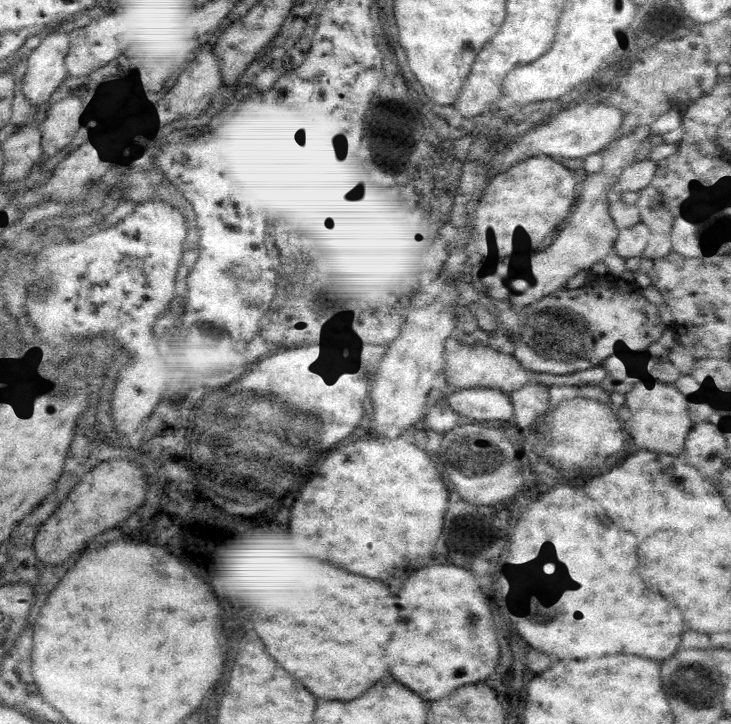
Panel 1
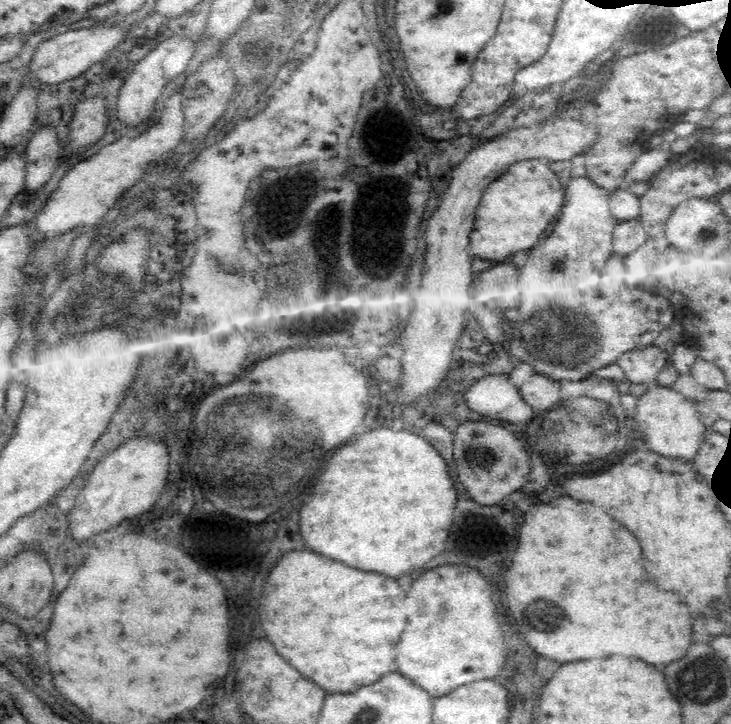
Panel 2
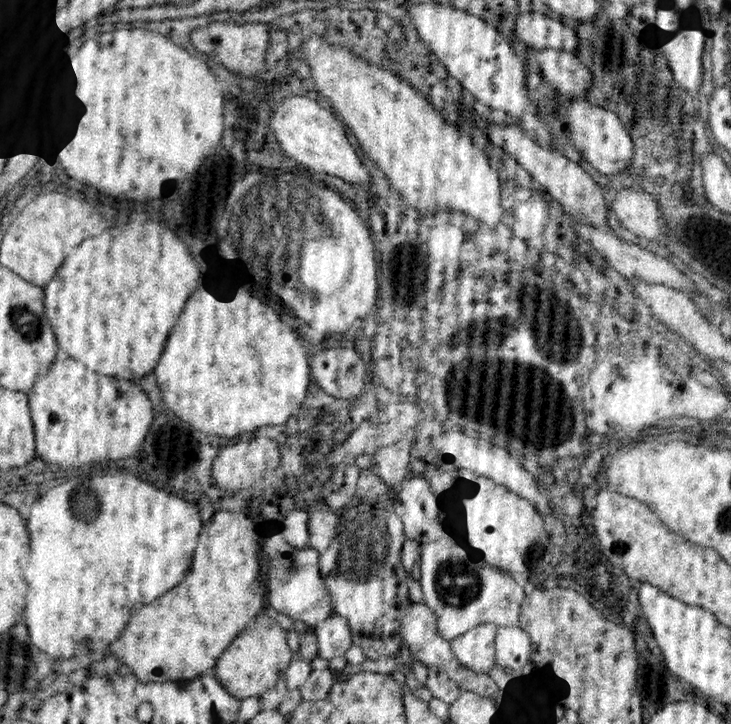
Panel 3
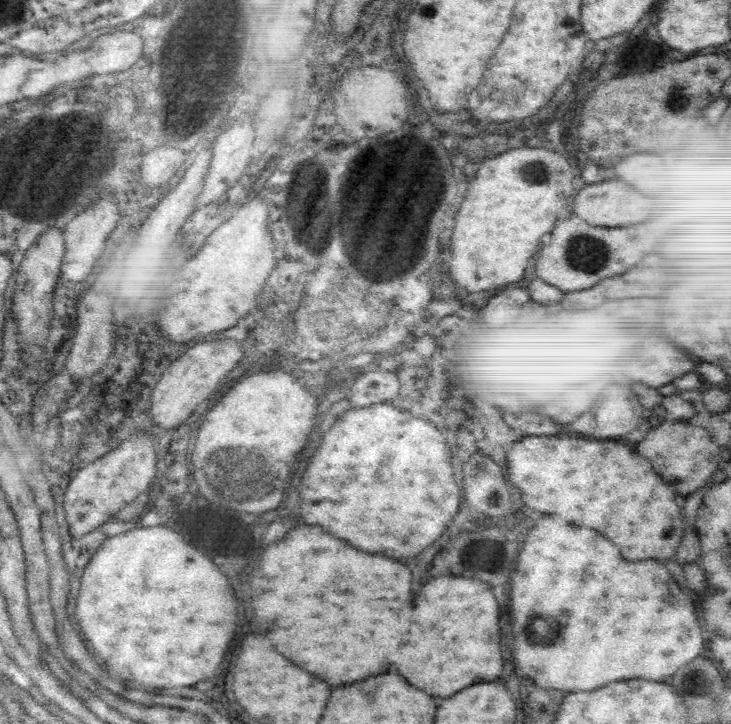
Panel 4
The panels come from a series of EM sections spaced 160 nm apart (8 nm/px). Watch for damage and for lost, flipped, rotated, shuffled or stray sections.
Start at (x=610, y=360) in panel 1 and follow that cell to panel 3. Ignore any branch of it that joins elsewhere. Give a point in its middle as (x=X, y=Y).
(x=333, y=638)

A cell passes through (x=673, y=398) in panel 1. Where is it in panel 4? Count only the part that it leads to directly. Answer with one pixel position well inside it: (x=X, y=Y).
(x=682, y=453)

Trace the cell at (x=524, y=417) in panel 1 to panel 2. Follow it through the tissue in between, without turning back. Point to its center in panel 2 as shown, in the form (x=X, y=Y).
(x=542, y=393)

